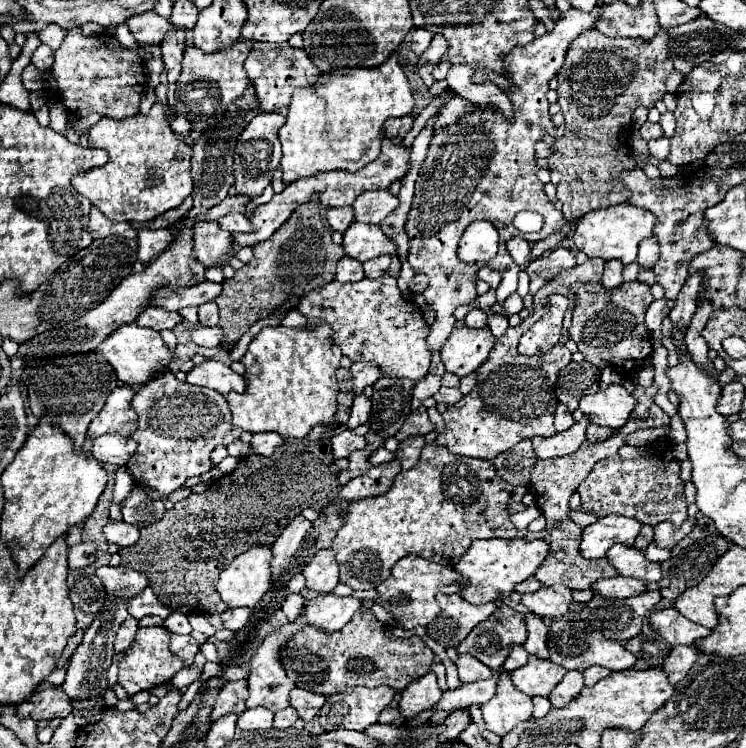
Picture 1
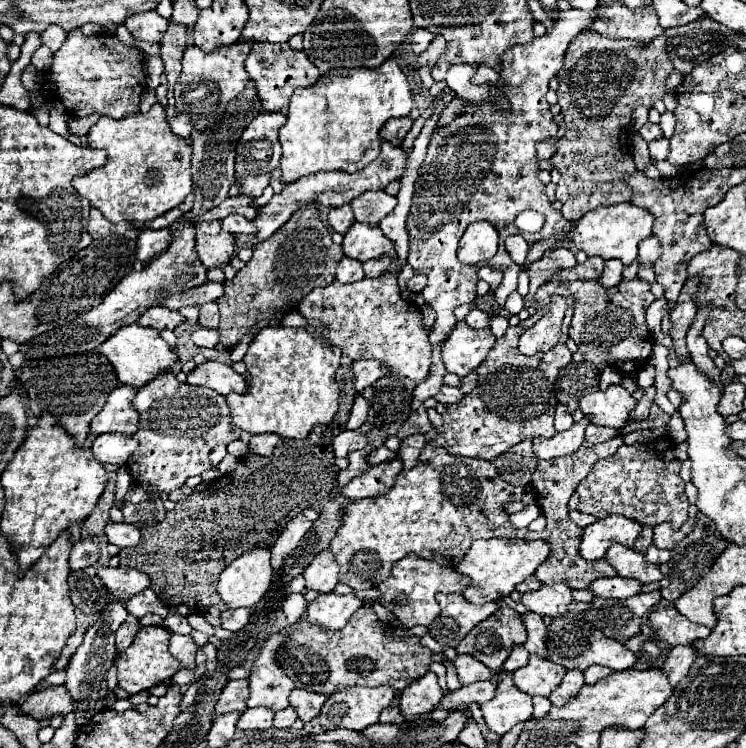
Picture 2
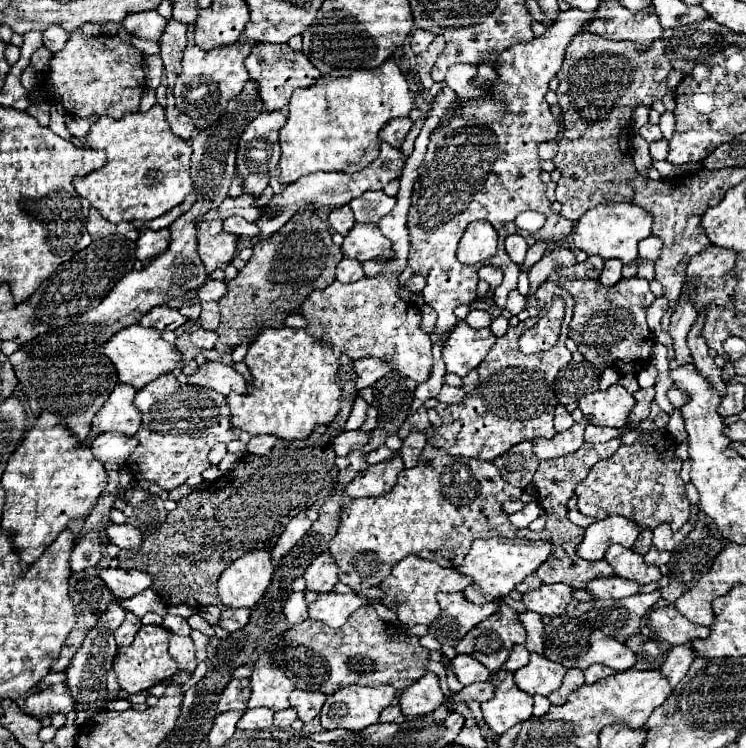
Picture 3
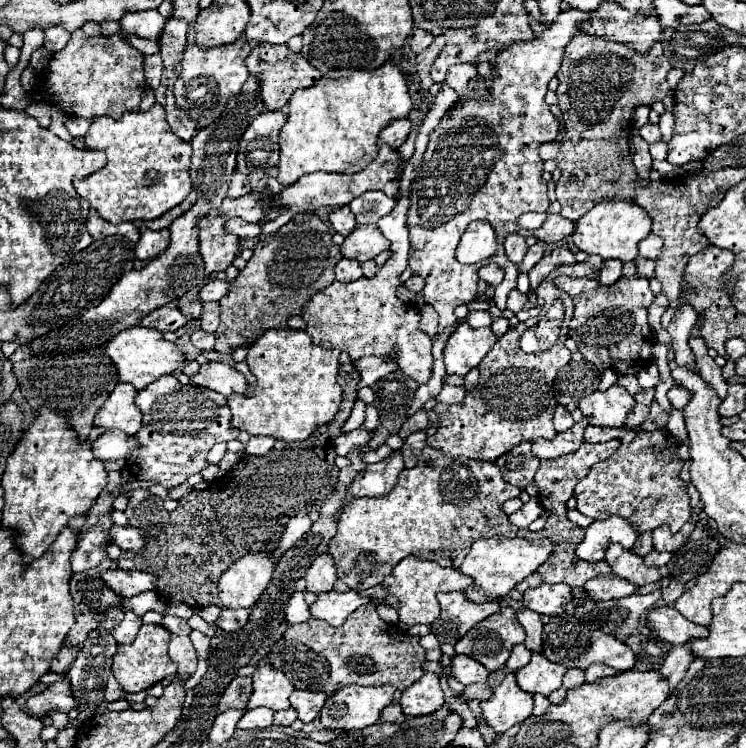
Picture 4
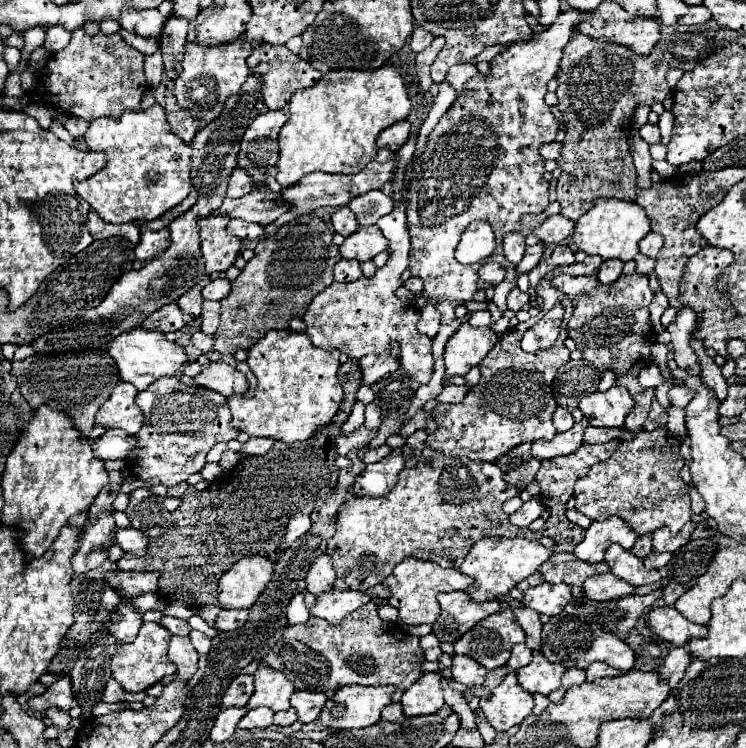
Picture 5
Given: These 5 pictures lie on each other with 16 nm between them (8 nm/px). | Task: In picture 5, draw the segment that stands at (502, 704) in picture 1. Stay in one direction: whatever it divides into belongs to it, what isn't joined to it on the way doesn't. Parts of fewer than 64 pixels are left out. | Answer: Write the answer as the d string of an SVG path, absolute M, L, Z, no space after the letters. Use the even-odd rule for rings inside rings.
M502 666L488 672L484 684L492 690L492 696L480 700L480 708L496 732L506 732L532 714L532 694L520 688L512 668ZM494 680L500 680L500 684L494 684Z

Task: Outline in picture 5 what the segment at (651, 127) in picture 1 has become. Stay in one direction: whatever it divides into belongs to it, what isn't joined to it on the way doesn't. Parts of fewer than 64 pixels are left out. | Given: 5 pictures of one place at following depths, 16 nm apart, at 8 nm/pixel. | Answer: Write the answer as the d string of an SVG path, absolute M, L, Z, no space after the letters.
M644 124L644 126L640 128L640 136L642 136L648 144L660 142L660 128L654 126L654 124Z

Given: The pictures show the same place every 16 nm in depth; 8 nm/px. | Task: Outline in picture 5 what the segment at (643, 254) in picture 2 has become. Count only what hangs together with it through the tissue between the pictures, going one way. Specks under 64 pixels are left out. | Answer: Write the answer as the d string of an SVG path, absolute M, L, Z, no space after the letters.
M650 232L646 238L640 240L640 254L648 256L648 258L656 258L660 248L662 248L662 238L658 234Z

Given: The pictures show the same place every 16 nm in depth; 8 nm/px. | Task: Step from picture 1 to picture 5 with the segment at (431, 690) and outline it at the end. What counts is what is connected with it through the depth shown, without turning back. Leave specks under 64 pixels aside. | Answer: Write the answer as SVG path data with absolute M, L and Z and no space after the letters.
M426 672L416 684L404 690L400 698L402 710L406 716L422 716L434 714L444 706L444 692L440 686L440 674Z

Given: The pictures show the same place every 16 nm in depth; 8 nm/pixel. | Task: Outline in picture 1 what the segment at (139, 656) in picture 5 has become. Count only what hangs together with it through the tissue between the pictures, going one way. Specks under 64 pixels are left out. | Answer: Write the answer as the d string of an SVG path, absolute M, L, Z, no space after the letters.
M152 626L152 628L140 628L134 644L124 652L124 660L120 662L120 672L118 672L118 684L124 688L128 696L134 696L136 692L142 690L152 690L156 686L168 684L172 676L184 668L184 662L176 658L170 652L170 632L164 626Z

